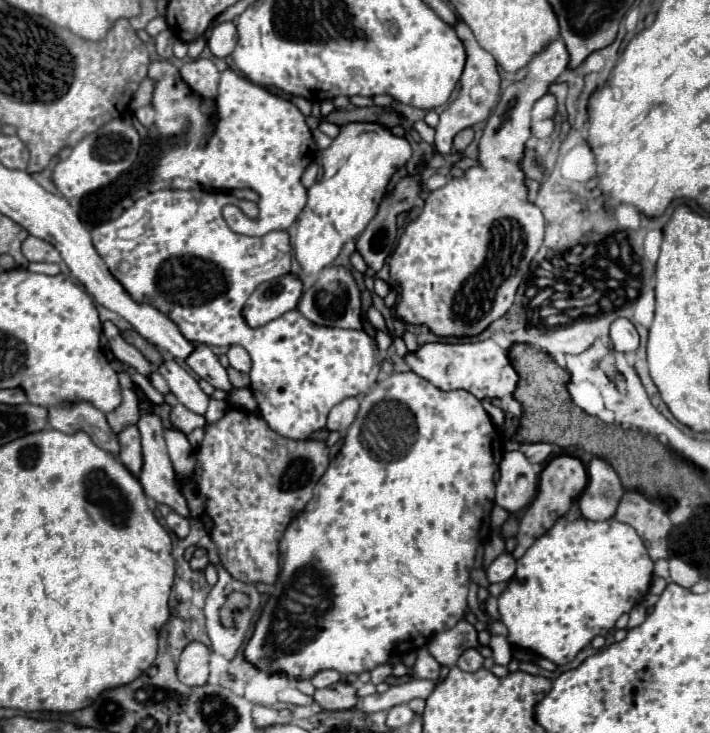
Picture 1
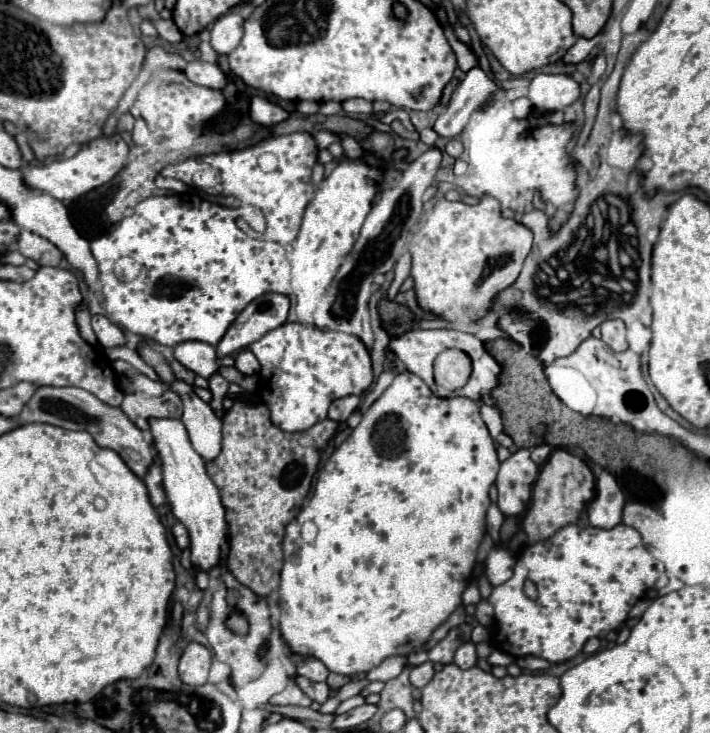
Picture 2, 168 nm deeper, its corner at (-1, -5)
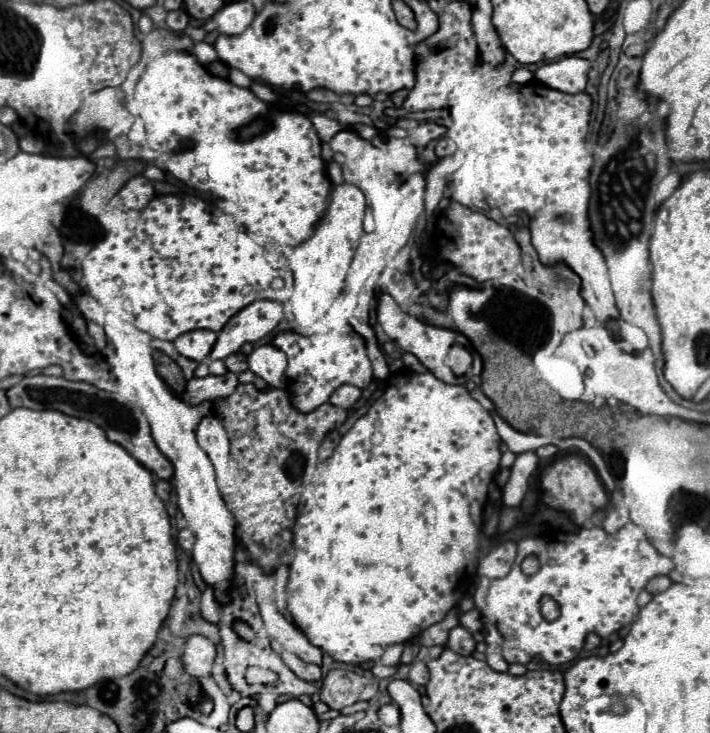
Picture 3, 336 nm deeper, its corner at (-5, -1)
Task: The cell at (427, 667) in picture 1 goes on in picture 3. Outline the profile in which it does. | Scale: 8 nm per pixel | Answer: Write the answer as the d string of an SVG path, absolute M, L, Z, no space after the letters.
M413 662L411 670L409 670L409 680L413 684L425 686L427 680L429 680L429 668L427 668L427 664L425 662Z

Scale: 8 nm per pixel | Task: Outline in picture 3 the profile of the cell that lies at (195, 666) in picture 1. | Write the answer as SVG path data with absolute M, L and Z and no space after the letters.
M191 636L185 644L183 668L191 676L209 676L215 660L215 644L205 636Z

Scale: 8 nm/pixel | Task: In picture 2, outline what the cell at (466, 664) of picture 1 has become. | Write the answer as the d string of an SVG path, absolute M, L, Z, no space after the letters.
M465 642L465 644L461 644L461 646L457 648L457 652L455 652L453 662L455 662L459 668L463 668L463 670L475 666L475 662L477 662L475 644L473 644L473 642Z

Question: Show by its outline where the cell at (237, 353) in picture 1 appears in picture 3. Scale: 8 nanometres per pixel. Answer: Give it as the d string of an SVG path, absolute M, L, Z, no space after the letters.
M261 344L257 346L249 358L247 358L249 370L263 378L271 388L281 388L283 386L283 374L287 368L287 358L281 350L277 350L271 344Z

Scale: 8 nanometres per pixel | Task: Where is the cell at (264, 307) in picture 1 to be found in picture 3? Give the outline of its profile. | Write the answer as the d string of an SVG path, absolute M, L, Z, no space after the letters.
M257 300L237 312L219 332L217 342L209 354L211 360L225 360L235 354L241 344L259 342L279 326L283 306L273 300Z

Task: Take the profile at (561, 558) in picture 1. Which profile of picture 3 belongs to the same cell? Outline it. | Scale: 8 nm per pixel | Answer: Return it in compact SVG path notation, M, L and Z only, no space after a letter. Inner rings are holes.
M633 522L625 524L615 534L607 534L603 528L595 526L581 528L563 540L559 540L559 534L525 538L519 542L511 572L491 582L487 614L497 616L497 630L509 648L521 648L529 656L549 664L565 664L577 658L589 632L607 638L611 632L631 624L639 614L639 592L651 578L669 574L671 570L673 560L661 556L647 540L645 532ZM597 550L603 550L603 558L597 558ZM529 554L537 556L541 564L539 572L533 576L521 572L521 562ZM543 596L551 596L561 608L561 616L553 622L541 616L539 600Z

